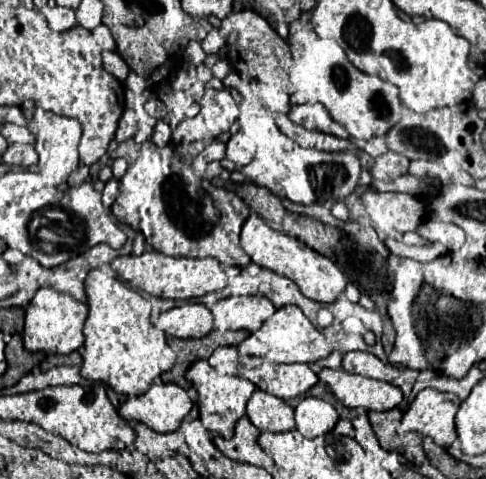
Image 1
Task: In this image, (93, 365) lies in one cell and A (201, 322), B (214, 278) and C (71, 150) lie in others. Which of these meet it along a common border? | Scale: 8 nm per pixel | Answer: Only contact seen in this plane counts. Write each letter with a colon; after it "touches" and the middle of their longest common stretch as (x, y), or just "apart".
A: touches (161, 331)
B: touches (130, 286)
C: apart

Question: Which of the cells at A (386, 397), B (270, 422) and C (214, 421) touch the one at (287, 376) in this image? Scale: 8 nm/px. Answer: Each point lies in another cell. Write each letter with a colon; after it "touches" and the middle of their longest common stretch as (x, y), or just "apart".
A: touches (318, 377)
B: touches (273, 395)
C: touches (230, 375)

